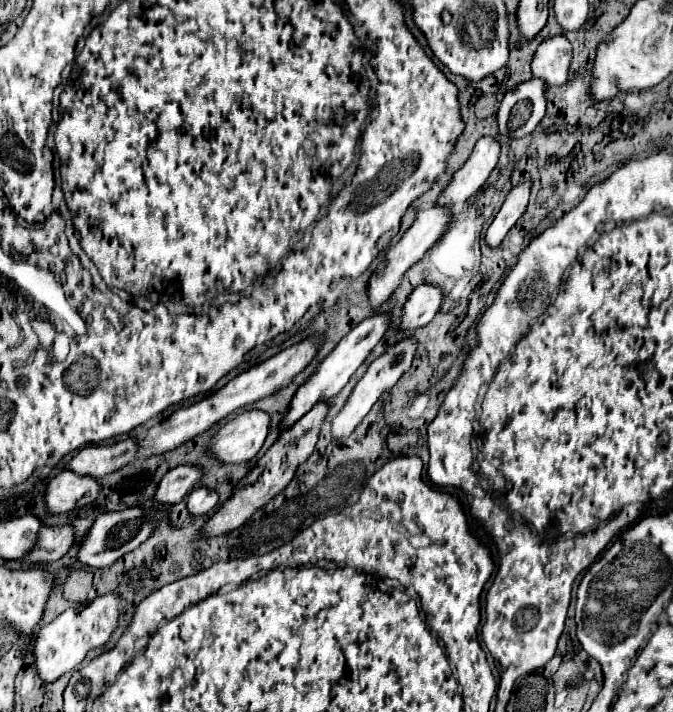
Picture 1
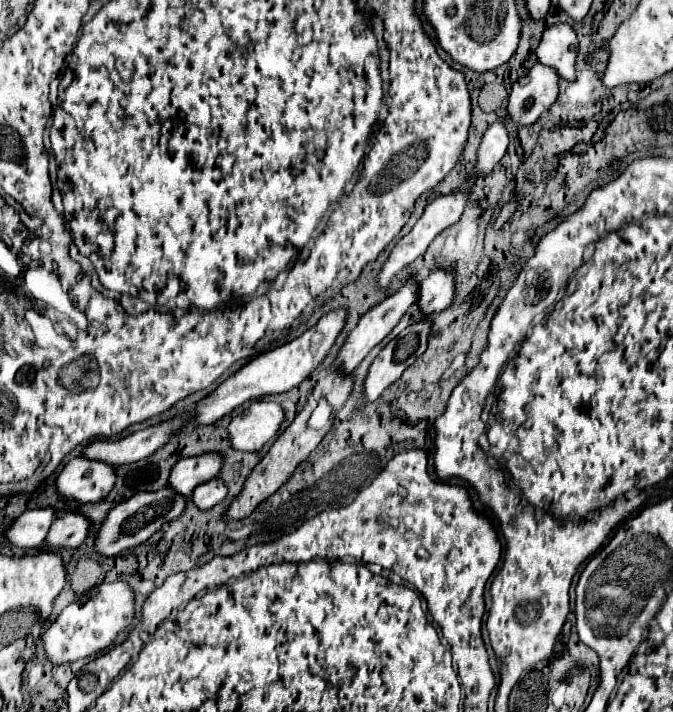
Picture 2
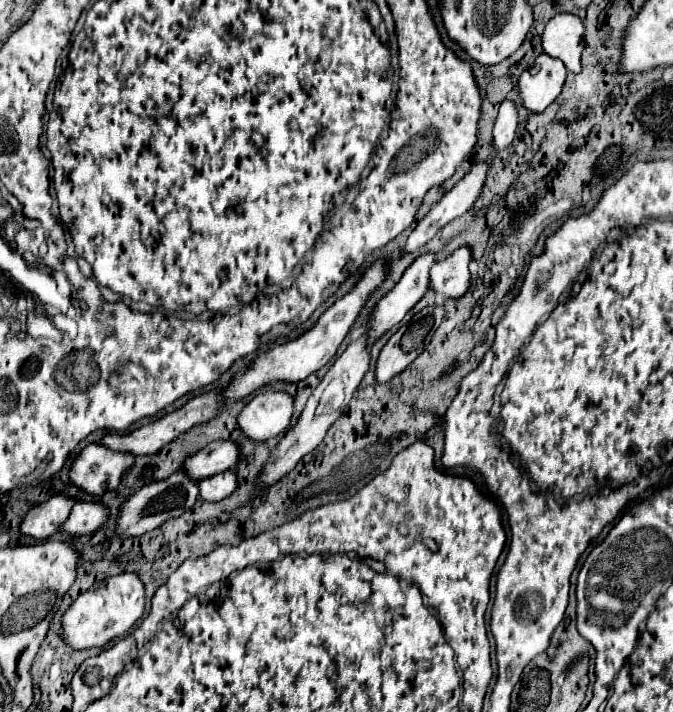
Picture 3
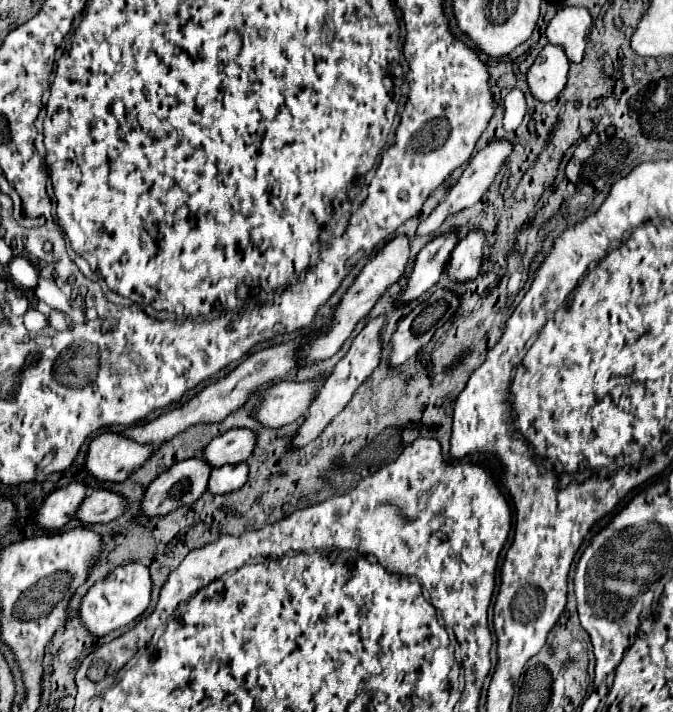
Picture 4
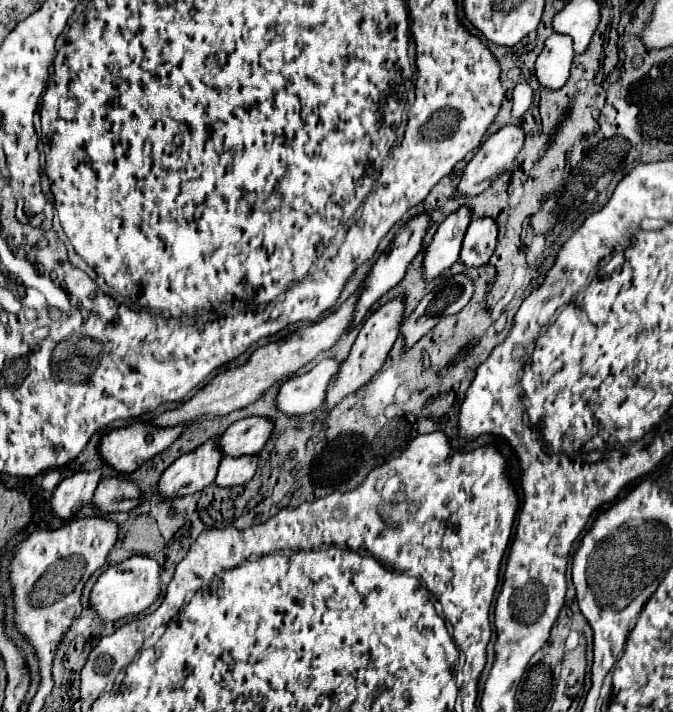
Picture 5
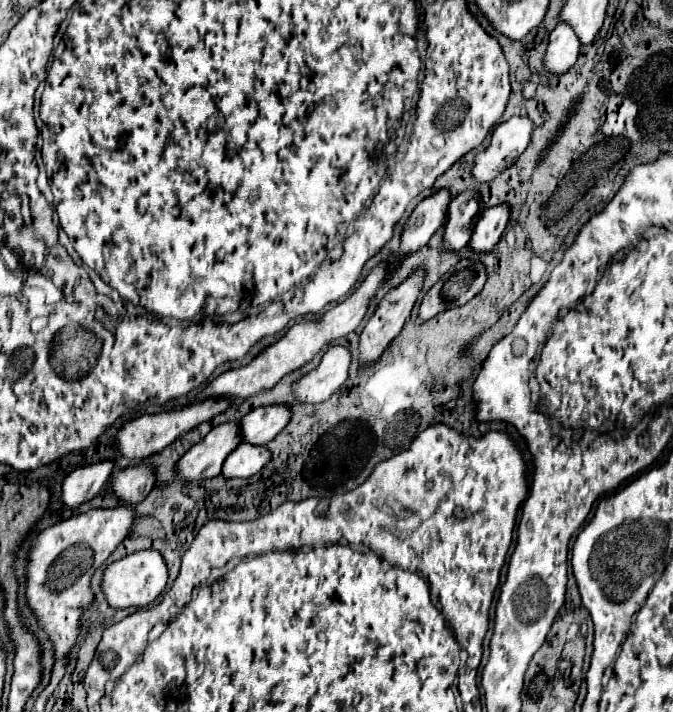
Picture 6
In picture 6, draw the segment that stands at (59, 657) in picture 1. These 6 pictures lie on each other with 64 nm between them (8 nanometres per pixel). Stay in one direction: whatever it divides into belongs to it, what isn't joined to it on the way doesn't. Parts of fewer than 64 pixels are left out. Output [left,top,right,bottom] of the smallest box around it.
[102,550,168,610]

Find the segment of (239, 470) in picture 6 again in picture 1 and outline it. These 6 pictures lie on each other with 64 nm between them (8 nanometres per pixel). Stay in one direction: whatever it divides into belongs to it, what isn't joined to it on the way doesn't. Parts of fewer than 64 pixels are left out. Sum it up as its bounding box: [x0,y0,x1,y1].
[188,488,218,516]

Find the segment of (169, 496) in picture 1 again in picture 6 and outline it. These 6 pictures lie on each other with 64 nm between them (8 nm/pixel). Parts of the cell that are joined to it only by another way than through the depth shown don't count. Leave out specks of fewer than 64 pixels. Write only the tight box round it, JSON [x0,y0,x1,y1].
[238,406,290,446]

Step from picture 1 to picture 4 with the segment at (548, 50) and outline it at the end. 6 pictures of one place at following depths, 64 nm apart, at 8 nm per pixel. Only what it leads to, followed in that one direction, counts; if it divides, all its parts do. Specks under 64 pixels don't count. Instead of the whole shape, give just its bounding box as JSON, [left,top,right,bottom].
[546,8,592,64]

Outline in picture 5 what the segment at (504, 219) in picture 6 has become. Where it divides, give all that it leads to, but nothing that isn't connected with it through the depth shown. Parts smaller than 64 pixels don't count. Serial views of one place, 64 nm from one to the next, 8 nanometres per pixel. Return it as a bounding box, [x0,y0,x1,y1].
[458,218,498,268]

